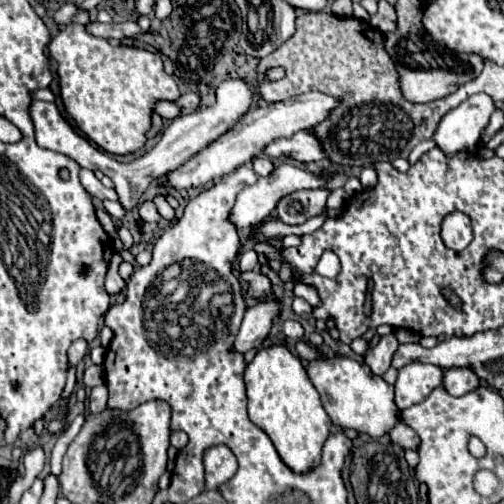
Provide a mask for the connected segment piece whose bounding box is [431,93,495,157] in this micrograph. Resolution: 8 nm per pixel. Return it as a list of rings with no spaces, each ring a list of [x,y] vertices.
[[[485,93],[471,95],[459,107],[443,115],[431,139],[447,157],[453,157],[461,151],[473,153],[477,151],[479,133],[487,127],[493,111],[495,105],[491,97],[487,97]]]

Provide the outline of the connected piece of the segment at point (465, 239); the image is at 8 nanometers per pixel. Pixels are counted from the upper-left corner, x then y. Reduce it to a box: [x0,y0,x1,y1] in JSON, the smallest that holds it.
[441,211,471,249]

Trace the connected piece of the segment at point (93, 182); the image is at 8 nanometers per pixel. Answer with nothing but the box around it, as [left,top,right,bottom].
[79,169,115,199]

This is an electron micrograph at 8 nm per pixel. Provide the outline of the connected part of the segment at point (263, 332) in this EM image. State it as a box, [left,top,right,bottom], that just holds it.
[231,299,279,353]

